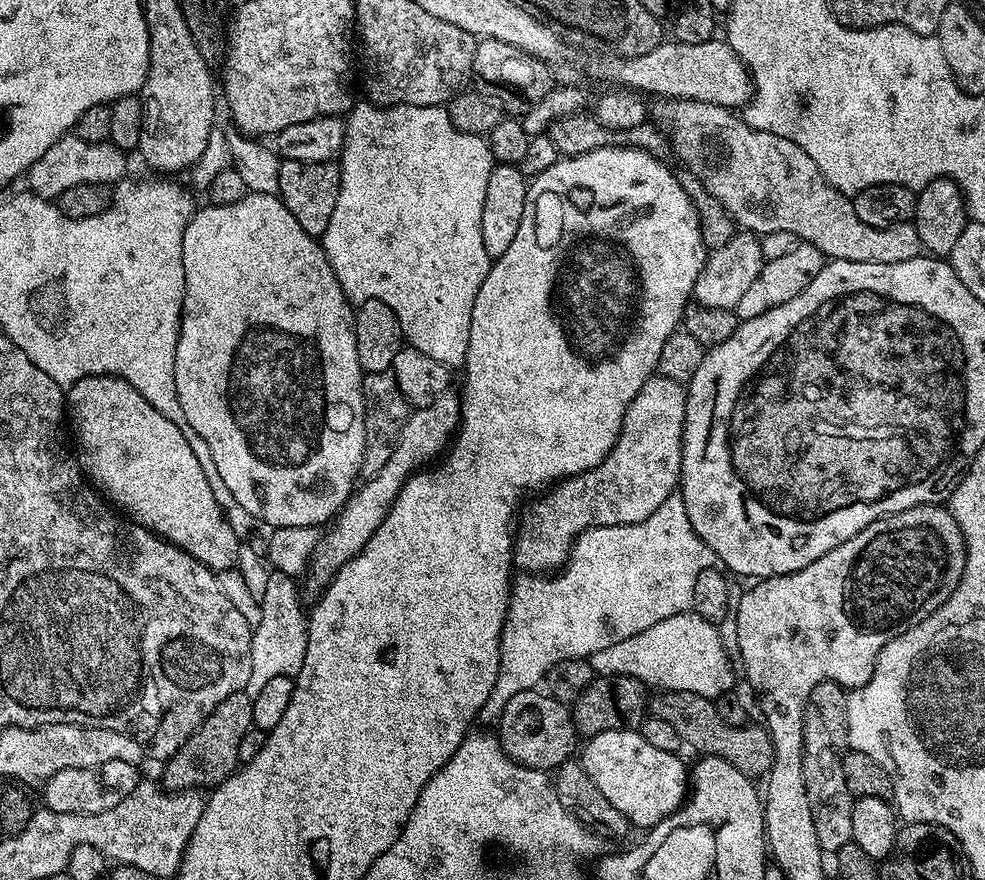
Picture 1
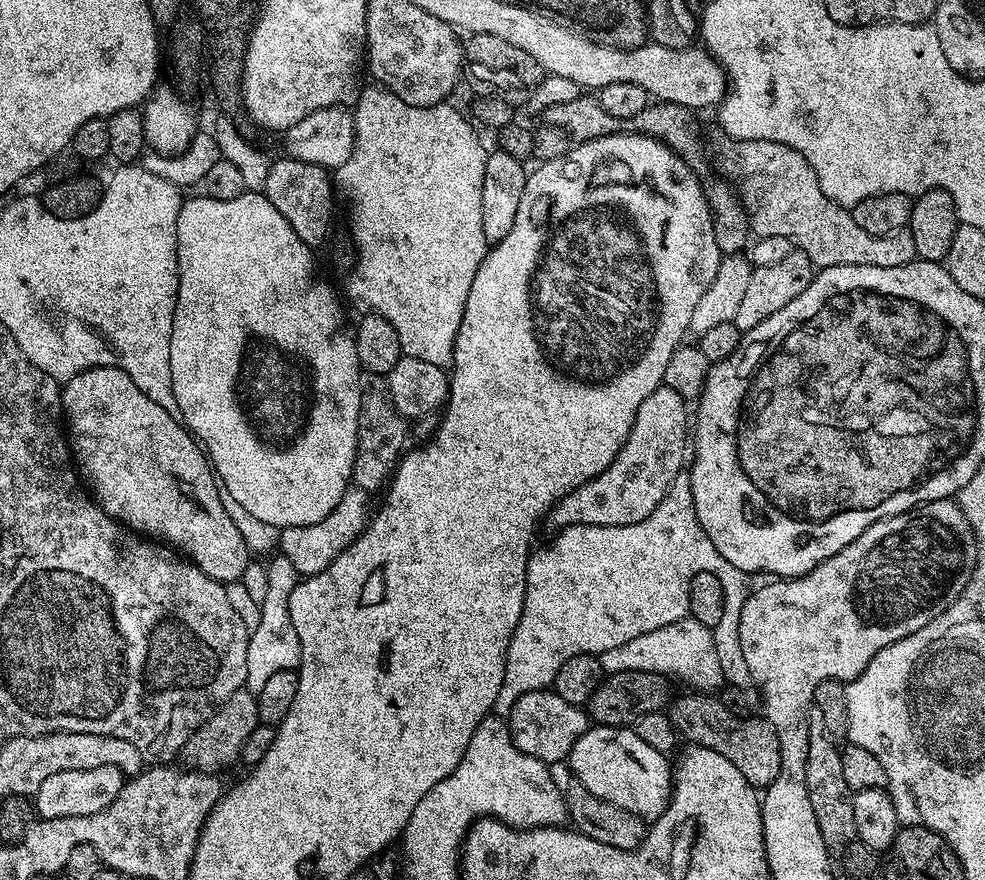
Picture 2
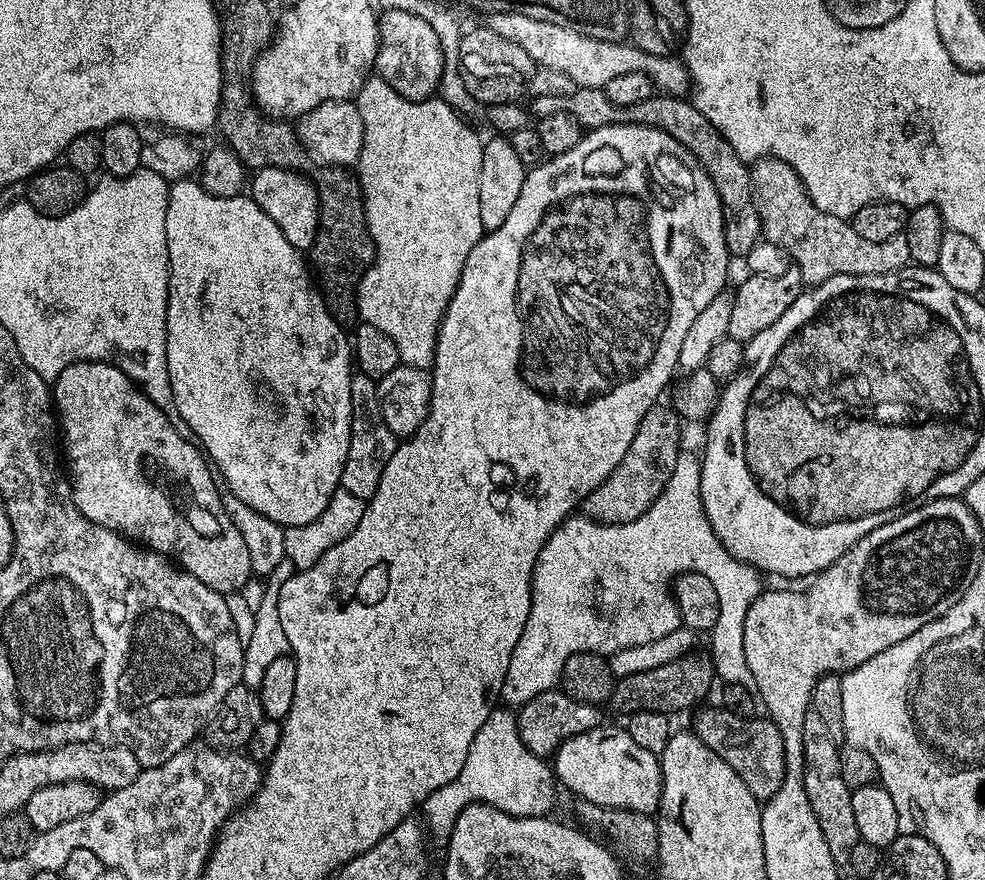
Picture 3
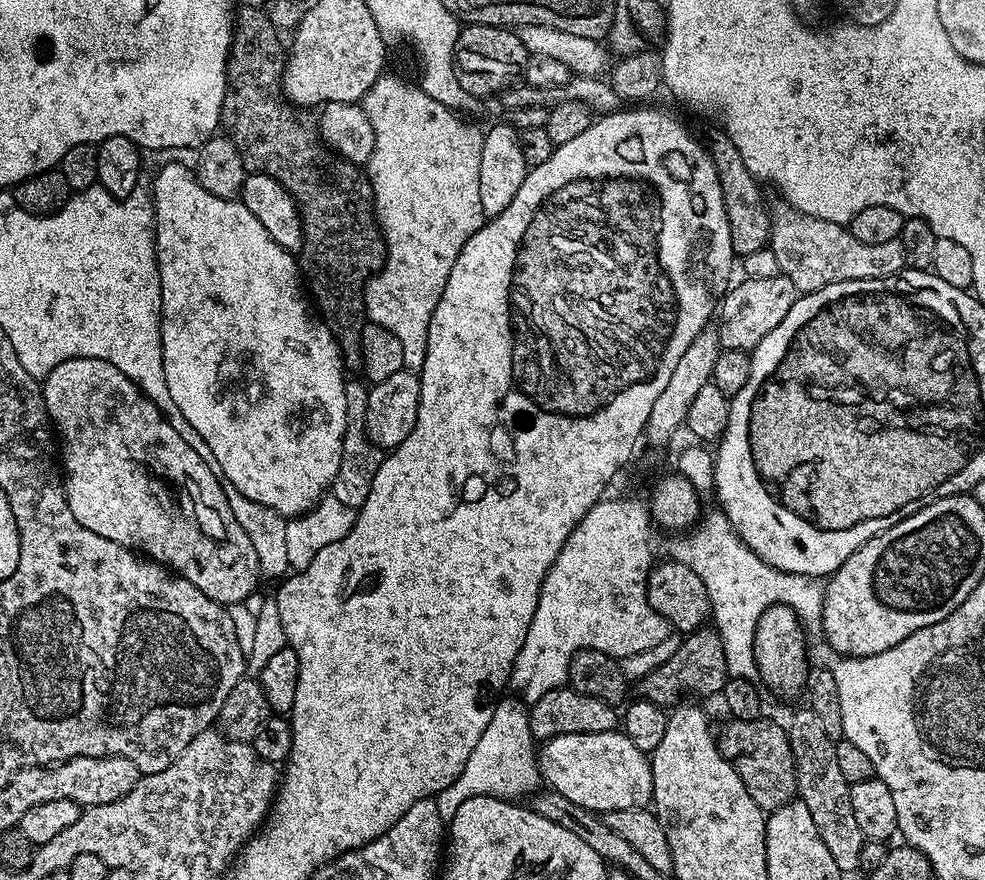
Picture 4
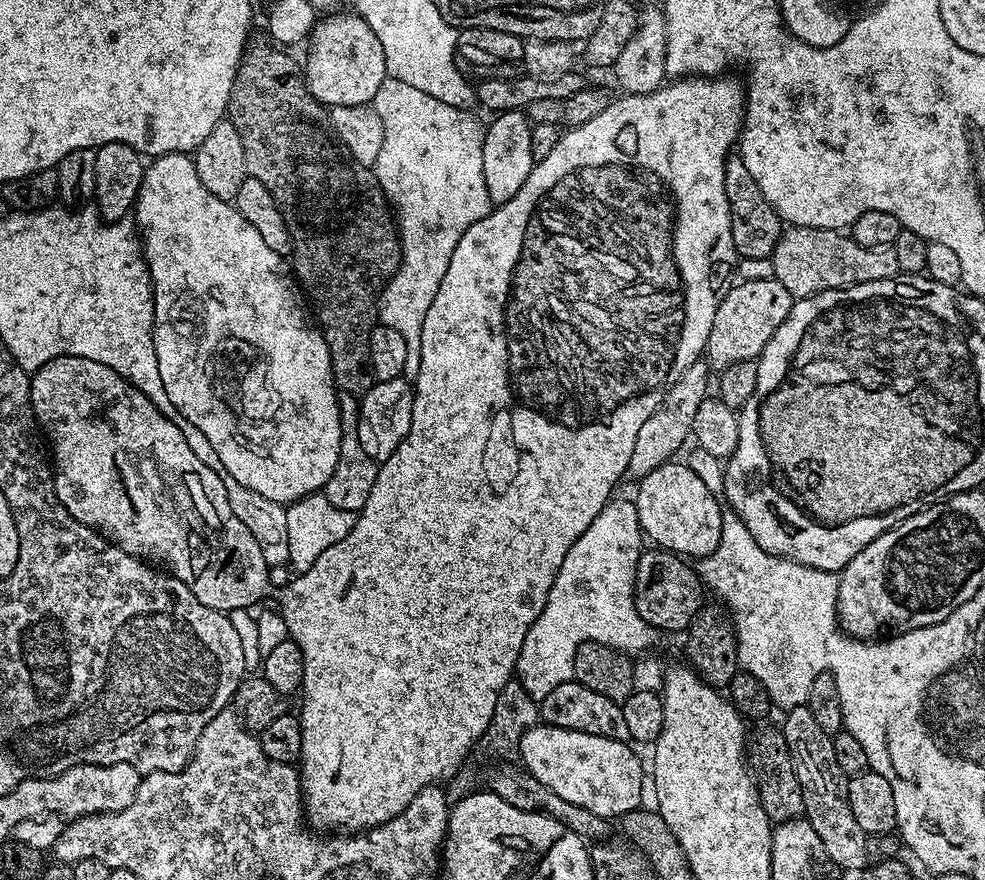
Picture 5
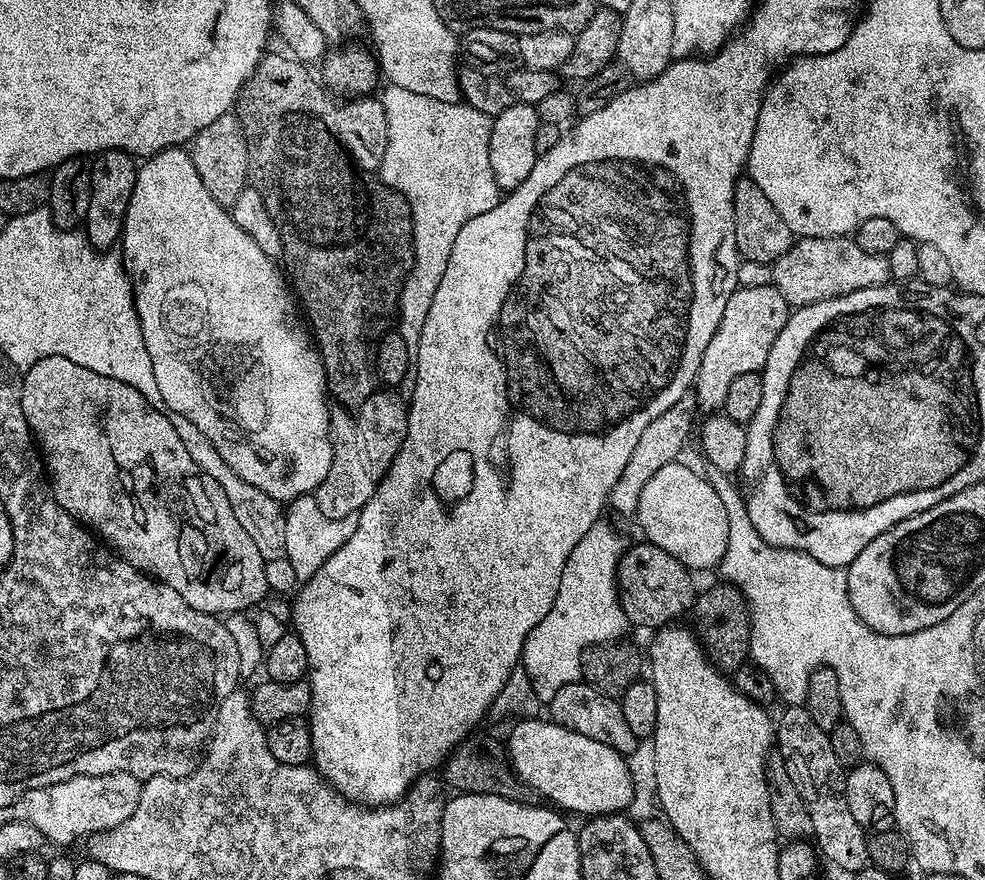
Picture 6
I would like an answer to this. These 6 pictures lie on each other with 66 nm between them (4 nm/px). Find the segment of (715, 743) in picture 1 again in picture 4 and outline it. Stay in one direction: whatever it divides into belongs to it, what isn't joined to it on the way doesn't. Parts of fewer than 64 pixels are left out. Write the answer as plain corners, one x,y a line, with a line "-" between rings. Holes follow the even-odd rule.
769,718
758,720
729,719
724,729
719,729
720,752
736,765
736,772
750,790
750,798
758,802
764,813
778,810
789,804
797,795
796,759
788,741
788,730
783,723
775,724

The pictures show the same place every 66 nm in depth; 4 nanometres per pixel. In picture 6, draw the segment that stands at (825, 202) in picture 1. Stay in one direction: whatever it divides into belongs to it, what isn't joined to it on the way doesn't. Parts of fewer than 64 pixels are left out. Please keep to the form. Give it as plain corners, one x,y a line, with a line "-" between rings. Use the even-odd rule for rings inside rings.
809,236
797,239
772,265
772,283
793,308
805,308
814,302
826,302
854,290
873,288
892,280
887,256
866,254
848,236

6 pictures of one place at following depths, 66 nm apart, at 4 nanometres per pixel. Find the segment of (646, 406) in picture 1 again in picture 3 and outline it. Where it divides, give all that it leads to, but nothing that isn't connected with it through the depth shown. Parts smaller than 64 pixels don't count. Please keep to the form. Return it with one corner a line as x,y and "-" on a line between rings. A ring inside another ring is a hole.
657,406
644,415
638,426
638,434
634,434
634,442
630,442
630,450
626,450
626,458
622,458
620,465
610,474
610,478
606,478
606,482
602,482
602,486
598,486
584,499
583,515
590,520
599,520
602,524
621,524
642,515
662,494
666,482
670,482
674,462
678,462
682,451
680,427
682,421
671,407

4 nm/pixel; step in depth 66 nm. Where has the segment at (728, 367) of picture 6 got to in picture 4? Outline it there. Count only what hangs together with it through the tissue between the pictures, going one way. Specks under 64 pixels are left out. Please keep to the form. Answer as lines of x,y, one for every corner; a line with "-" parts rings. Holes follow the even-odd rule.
778,275
774,278
741,279
741,284
729,287
726,295
718,304
718,335
721,349
729,348
739,352
751,353
753,348
790,314
790,306
794,306
798,295
794,282
790,278

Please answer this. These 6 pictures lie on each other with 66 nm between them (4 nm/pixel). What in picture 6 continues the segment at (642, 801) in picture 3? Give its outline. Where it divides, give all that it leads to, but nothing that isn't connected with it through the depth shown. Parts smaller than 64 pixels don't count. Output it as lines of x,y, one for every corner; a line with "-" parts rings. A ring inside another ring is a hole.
520,718
515,723
508,736
506,756
521,782
535,795
537,792
545,796
549,805
565,813
581,812
584,818
625,811
636,788
632,785
632,772
624,761
627,759
618,750
544,718

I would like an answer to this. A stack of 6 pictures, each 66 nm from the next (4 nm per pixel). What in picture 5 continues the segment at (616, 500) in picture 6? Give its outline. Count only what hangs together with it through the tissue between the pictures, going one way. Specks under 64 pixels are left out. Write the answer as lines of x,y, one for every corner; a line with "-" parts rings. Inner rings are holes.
707,359
695,360
662,398
658,410
654,410
654,414
646,418
646,422
638,430
638,439
634,442
634,454
630,454
627,470
629,477
639,478
650,474
650,470
669,463
675,457
672,455
684,443
689,443
694,426
694,414
698,414
698,406
702,406
702,402
710,396
708,375
710,375
710,369

